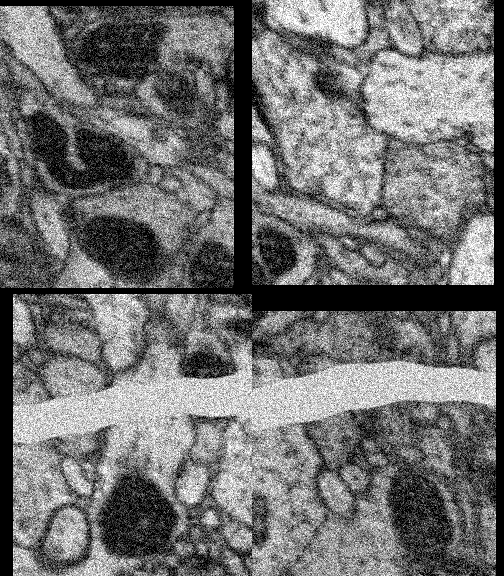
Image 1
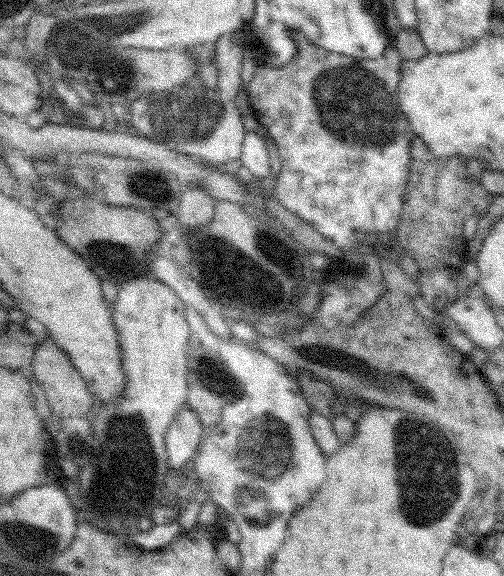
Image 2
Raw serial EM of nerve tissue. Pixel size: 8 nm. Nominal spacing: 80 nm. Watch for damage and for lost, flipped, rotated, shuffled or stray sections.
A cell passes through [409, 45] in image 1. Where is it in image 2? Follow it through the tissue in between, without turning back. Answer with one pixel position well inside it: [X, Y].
[403, 3]

